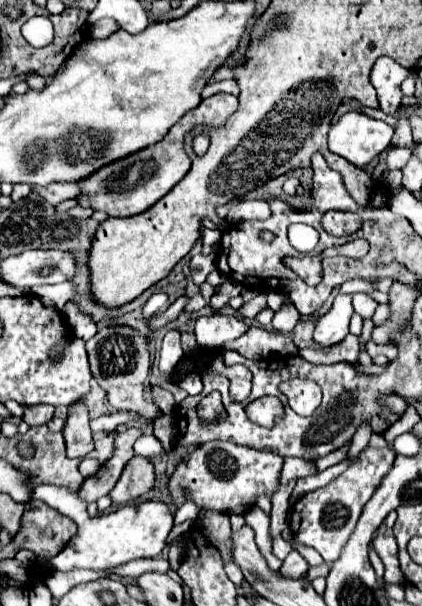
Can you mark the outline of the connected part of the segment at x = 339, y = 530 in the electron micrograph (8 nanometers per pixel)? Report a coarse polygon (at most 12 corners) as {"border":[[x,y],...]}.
{"border":[[365,447],[291,511],[295,539],[337,561],[361,507],[393,465]]}

